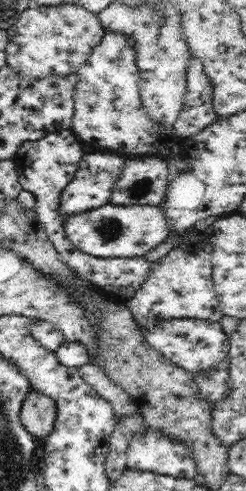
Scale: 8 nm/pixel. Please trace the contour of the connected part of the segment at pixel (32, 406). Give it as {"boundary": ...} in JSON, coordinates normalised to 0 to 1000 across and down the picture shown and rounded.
{"boundary":[[[130,792],[81,833],[89,868],[146,892],[203,886],[228,853],[228,819],[154,794]]]}

